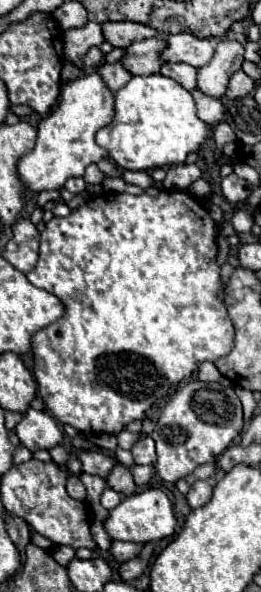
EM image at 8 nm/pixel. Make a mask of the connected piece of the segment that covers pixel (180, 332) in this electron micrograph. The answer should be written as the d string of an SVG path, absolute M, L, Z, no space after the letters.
M163 189L159 195L129 195L129 193L105 193L91 203L75 209L69 217L53 217L41 233L41 251L39 261L27 279L35 287L43 287L45 291L59 297L65 305L65 315L39 331L33 337L33 359L35 359L35 379L39 385L39 395L43 397L47 409L55 415L55 419L63 425L71 425L81 433L119 433L129 423L141 421L145 413L165 395L173 391L183 379L191 377L191 373L203 361L215 361L233 347L233 323L227 315L223 301L217 297L221 287L221 267L217 265L217 225L209 215L209 209L203 201L193 197L187 191L171 191Z

